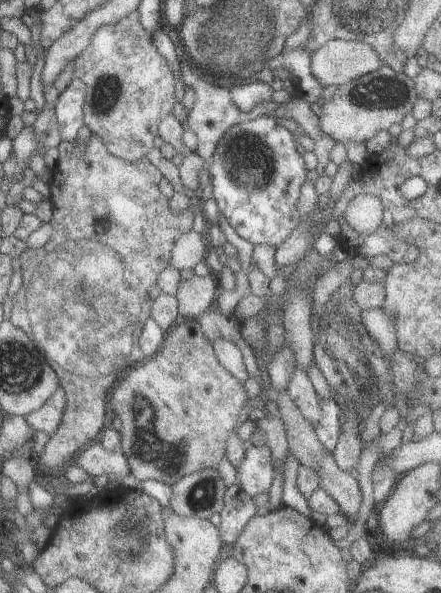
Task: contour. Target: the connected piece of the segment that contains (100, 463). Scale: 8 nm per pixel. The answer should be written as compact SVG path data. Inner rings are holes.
M97 441L81 450L71 459L70 464L81 467L91 477L106 475L110 487L119 486L123 477L129 474L127 460L121 451L105 451Z

